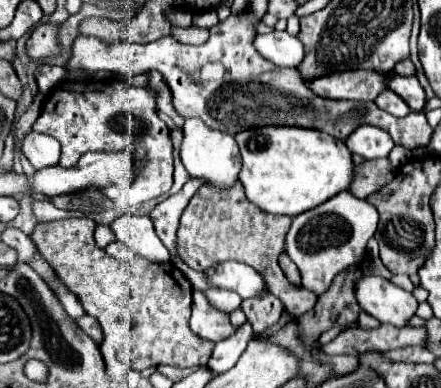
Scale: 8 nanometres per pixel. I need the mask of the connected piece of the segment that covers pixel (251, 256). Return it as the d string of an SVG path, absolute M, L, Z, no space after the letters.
M241 181L233 185L233 189L213 189L213 185L203 185L193 199L189 201L187 209L181 215L181 225L177 231L177 249L191 269L207 269L215 263L233 259L257 269L263 273L265 283L273 287L273 295L281 299L285 311L295 319L313 309L317 297L305 289L295 289L283 275L277 257L283 251L283 241L289 231L291 219L281 215L271 215L257 209L247 197Z

